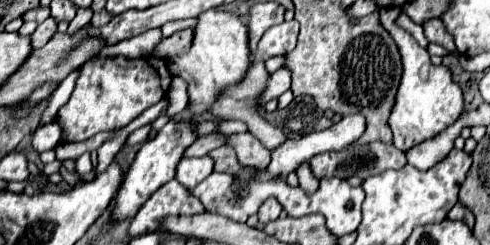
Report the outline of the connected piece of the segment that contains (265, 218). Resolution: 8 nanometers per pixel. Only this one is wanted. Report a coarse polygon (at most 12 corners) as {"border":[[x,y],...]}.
{"border":[[268,198],[260,210],[260,224],[276,220],[282,204],[276,198]]}

